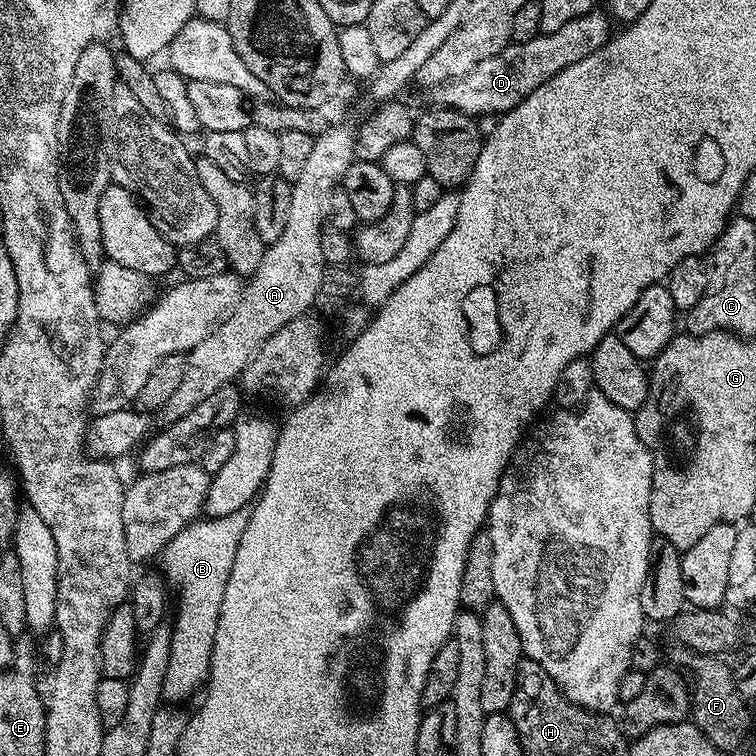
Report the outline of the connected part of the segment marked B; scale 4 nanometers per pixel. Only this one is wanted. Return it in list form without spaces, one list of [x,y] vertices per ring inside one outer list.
[[[246,507],[225,517],[197,518],[164,548],[162,575],[174,589],[175,599],[176,596],[180,599],[174,604],[176,624],[171,625],[172,645],[164,683],[165,701],[188,700],[205,687],[212,665],[214,636],[218,634],[218,614],[222,614],[222,597],[226,594],[226,582],[230,582],[230,570],[234,570],[234,554],[238,554],[251,513],[251,507]]]

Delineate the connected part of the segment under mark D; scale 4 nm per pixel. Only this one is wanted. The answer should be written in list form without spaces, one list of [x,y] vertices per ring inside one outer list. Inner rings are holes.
[[[607,11],[582,14],[582,18],[574,18],[574,22],[566,22],[566,26],[558,30],[530,38],[530,42],[507,44],[496,56],[486,58],[486,62],[478,62],[470,74],[457,80],[447,80],[435,89],[435,103],[464,112],[473,118],[481,118],[487,112],[503,114],[518,106],[522,98],[534,94],[534,90],[538,90],[542,82],[554,78],[558,70],[566,70],[566,66],[582,62],[586,54],[594,54],[594,50],[602,47],[613,32],[614,24]]]

